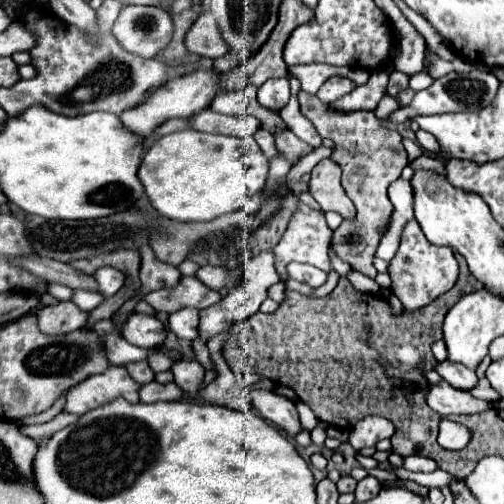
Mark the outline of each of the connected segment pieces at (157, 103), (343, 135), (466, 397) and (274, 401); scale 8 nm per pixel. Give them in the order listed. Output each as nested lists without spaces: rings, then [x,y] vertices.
[[[197,71],[197,73],[189,73],[183,77],[177,77],[165,85],[161,85],[159,89],[155,89],[141,105],[123,111],[119,117],[123,121],[123,125],[139,135],[139,137],[149,137],[153,135],[153,131],[163,125],[169,119],[187,119],[203,109],[207,109],[213,101],[213,97],[217,95],[219,89],[219,73],[217,71]]]
[[[305,91],[297,93],[299,107],[303,117],[307,117],[321,137],[329,137],[335,147],[331,159],[343,169],[343,189],[357,207],[355,221],[343,221],[341,227],[333,233],[331,247],[333,251],[347,261],[353,269],[363,275],[375,279],[377,269],[373,267],[375,249],[381,241],[381,229],[387,223],[387,217],[393,211],[393,205],[387,197],[387,187],[399,179],[403,165],[407,165],[407,153],[401,145],[401,135],[397,131],[385,129],[373,111],[351,111],[343,113],[325,105],[317,99],[317,95],[309,95]]]
[[[439,381],[429,385],[427,391],[427,405],[439,413],[441,417],[447,417],[451,413],[459,413],[459,415],[471,415],[471,413],[481,413],[487,407],[491,407],[487,401],[483,399],[475,399],[471,393],[463,393],[451,385],[447,385],[447,381]]]
[[[251,389],[249,397],[251,397],[253,407],[257,409],[257,413],[263,419],[279,425],[291,437],[301,431],[301,425],[299,425],[293,401],[281,397],[277,393],[273,393],[273,391],[267,391],[267,389]]]

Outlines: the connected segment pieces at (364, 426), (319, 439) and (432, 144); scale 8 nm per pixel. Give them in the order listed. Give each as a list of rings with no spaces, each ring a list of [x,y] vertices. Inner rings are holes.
[[[369,415],[365,419],[361,419],[355,429],[351,429],[349,433],[349,445],[359,451],[363,447],[373,447],[377,445],[381,439],[389,439],[395,433],[395,425],[379,415]]]
[[[317,423],[317,427],[311,431],[311,443],[313,443],[315,447],[321,447],[323,441],[327,439],[327,435],[325,435],[327,427],[329,427],[327,423]]]
[[[419,129],[417,133],[417,143],[425,149],[425,151],[431,151],[431,153],[435,153],[437,149],[439,149],[439,143],[437,143],[437,139],[433,137],[433,135],[429,135],[427,131],[423,131],[423,129]]]

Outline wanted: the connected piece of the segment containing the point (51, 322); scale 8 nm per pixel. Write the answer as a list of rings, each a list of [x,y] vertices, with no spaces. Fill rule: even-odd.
[[[61,301],[57,305],[37,309],[37,321],[41,333],[63,335],[75,329],[83,329],[87,323],[87,313],[81,311],[73,301]]]

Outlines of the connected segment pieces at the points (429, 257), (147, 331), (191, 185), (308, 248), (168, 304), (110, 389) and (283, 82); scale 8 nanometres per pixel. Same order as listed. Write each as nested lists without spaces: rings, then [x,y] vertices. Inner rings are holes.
[[[413,219],[403,227],[397,255],[389,263],[389,275],[393,281],[391,291],[399,297],[403,309],[405,311],[419,311],[419,309],[427,307],[431,301],[435,301],[439,295],[453,289],[457,275],[459,275],[459,265],[453,257],[453,251],[449,247],[431,245],[425,239],[419,223]]]
[[[131,313],[125,323],[121,325],[121,335],[125,341],[137,347],[153,349],[161,347],[165,341],[165,327],[155,315],[143,315],[143,313]]]
[[[195,129],[175,131],[161,137],[147,149],[139,167],[139,181],[145,187],[153,209],[173,221],[211,221],[245,207],[265,187],[269,163],[253,137],[229,137],[201,133]]]
[[[299,205],[299,211],[295,213],[295,217],[291,219],[289,223],[289,229],[285,231],[285,235],[281,237],[281,241],[273,247],[273,255],[275,255],[275,267],[277,267],[277,273],[281,277],[281,281],[285,283],[289,279],[287,275],[287,265],[297,261],[297,263],[309,263],[309,265],[315,265],[323,271],[331,271],[331,261],[327,257],[327,239],[331,239],[331,229],[327,227],[327,221],[323,217],[323,213],[317,213],[313,209],[309,209],[307,205]]]
[[[181,277],[181,281],[175,287],[151,291],[143,299],[155,311],[175,313],[183,307],[195,307],[195,309],[211,307],[221,299],[221,295],[213,289],[207,289],[197,277]]]
[[[111,367],[107,373],[87,377],[67,393],[65,411],[83,415],[103,403],[109,403],[117,397],[127,399],[129,403],[139,403],[139,383],[129,377],[125,367]]]
[[[271,79],[259,87],[257,101],[271,111],[281,111],[291,99],[289,79]]]

